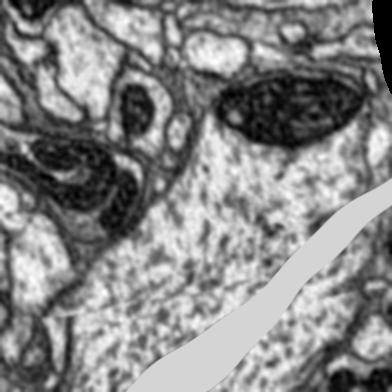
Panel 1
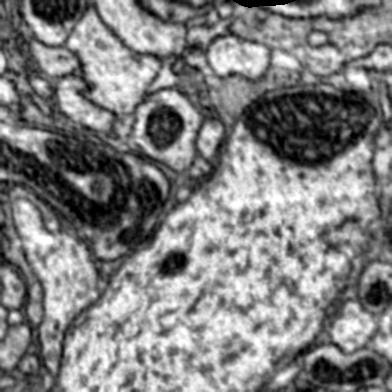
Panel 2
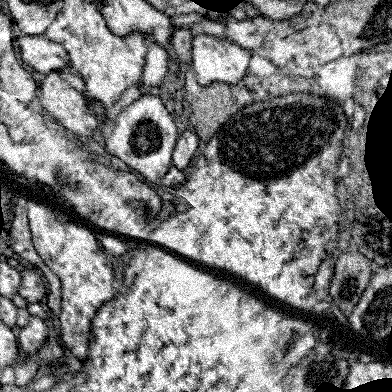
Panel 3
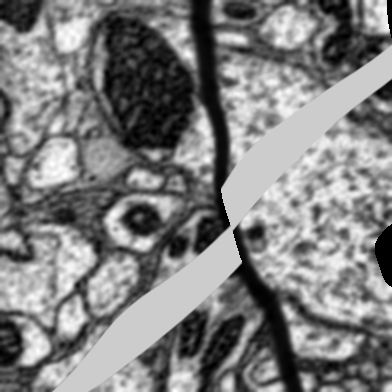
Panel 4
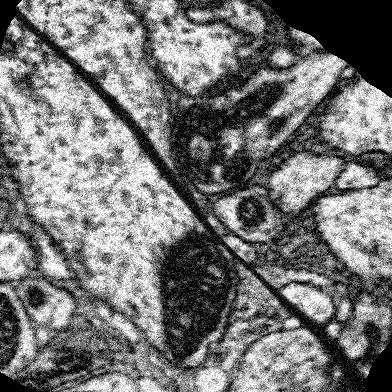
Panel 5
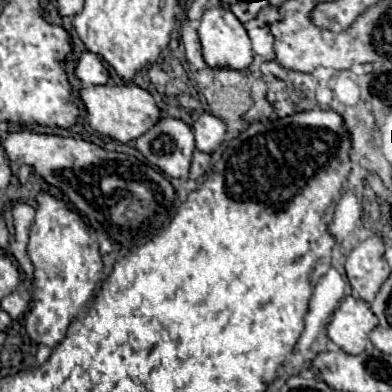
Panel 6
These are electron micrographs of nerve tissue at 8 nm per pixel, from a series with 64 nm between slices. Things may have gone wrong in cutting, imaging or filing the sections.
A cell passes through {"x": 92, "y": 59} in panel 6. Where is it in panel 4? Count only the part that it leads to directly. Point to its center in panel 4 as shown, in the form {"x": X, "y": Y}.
{"x": 72, "y": 318}

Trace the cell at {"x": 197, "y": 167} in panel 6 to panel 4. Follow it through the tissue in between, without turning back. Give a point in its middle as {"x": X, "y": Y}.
{"x": 176, "y": 181}

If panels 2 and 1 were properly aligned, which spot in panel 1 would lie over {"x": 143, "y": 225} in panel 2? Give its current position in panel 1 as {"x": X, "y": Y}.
{"x": 121, "y": 212}

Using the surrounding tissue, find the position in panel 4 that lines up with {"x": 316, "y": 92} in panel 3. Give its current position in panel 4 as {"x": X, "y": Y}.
{"x": 80, "y": 48}

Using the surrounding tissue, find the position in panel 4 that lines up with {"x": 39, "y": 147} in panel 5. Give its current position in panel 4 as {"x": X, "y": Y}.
{"x": 354, "y": 148}

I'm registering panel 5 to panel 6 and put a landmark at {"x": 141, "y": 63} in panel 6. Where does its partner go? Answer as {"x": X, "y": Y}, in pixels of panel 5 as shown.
{"x": 332, "y": 225}

